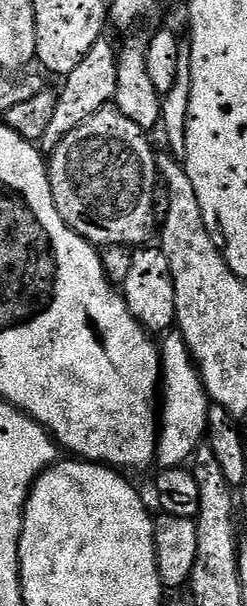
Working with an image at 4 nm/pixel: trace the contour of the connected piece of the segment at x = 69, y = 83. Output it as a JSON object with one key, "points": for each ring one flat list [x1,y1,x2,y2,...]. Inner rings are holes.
{"points":[[108,38,97,40,95,46,87,50,83,62,79,62,79,66,75,66,75,70,71,70,71,74,63,78,62,84,65,85,57,92,55,114,39,142,42,153,52,154,59,142,63,142,67,134,71,134,71,130,83,126,83,122,87,122,97,112,102,112,110,102,116,101,118,55,118,49,113,49,113,44]]}

